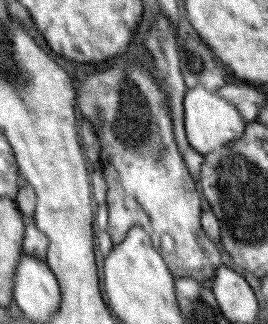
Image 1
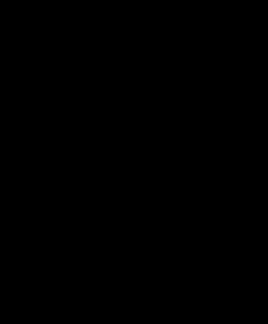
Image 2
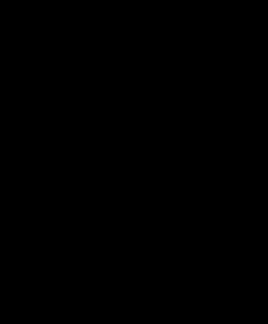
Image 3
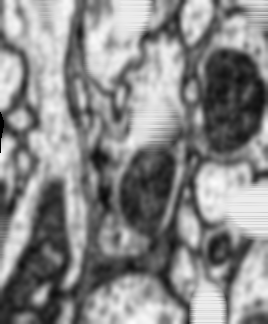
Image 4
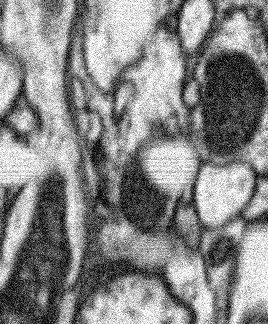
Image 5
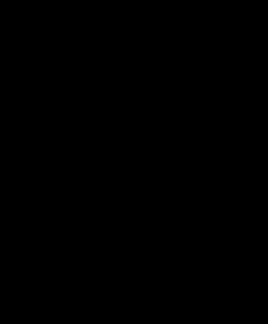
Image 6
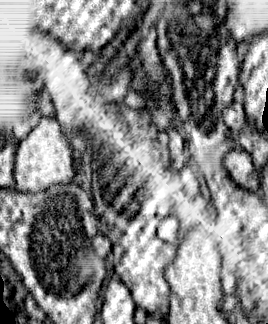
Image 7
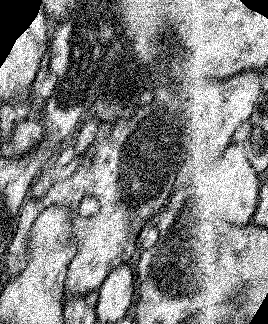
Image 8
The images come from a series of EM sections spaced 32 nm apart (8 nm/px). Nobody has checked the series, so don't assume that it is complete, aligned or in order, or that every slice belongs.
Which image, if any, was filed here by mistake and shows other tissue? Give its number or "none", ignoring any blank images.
none

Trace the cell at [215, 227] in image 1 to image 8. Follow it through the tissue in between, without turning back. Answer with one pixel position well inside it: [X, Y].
[149, 237]

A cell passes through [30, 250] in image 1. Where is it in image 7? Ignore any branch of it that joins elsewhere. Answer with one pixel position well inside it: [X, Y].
[236, 164]

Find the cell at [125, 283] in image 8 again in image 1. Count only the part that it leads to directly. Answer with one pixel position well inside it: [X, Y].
[235, 295]

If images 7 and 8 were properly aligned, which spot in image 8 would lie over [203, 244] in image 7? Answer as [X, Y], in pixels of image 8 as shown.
[52, 213]

